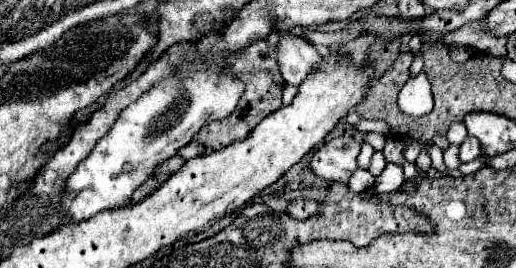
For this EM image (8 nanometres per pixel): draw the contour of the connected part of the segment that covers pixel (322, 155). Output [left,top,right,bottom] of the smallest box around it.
[311,137,361,183]

